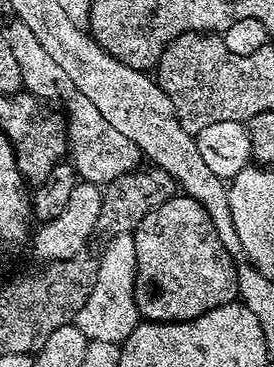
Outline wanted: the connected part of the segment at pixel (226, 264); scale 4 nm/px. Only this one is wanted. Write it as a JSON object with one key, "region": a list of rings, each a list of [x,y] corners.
{"region":[[[176,194],[168,202],[156,206],[134,227],[132,233],[136,246],[135,302],[143,321],[155,320],[161,324],[175,324],[178,320],[195,320],[208,310],[216,310],[238,300],[238,264],[235,257],[224,250],[208,210],[192,197]]]}

